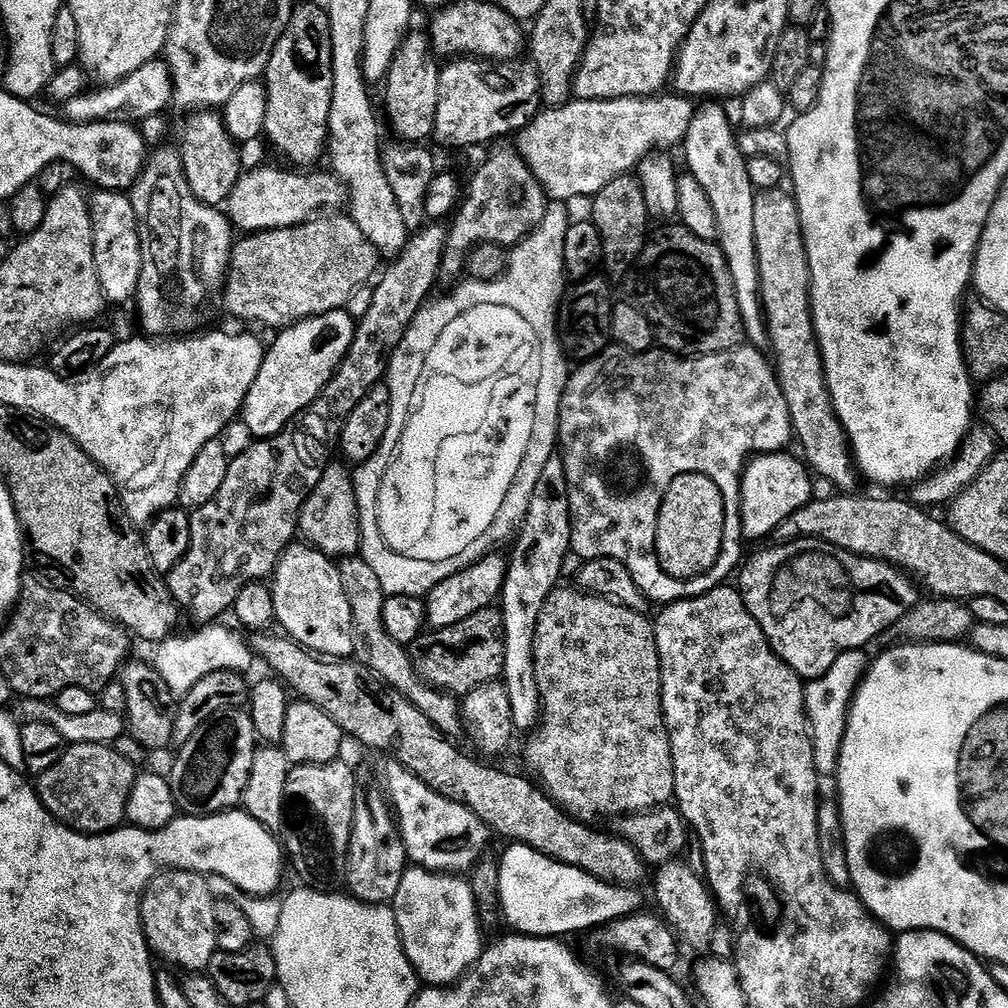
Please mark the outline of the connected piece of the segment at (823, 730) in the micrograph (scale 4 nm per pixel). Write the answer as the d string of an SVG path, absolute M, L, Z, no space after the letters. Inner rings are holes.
M863 651L847 652L830 666L824 676L807 681L804 690L804 705L808 711L808 726L814 750L816 771L821 777L831 777L840 763L840 747L844 741L844 727L848 724L848 710L856 689L860 687L870 667L869 657L864 657Z

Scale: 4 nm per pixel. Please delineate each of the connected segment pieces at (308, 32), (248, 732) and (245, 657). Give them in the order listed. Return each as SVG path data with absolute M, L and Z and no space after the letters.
M301 3L292 13L290 22L278 38L263 74L262 83L268 92L263 135L276 147L280 156L285 156L292 165L300 170L308 170L325 155L329 147L328 123L330 122L331 100L334 94L334 70L332 69L331 22L323 7L316 4Z
M243 707L229 708L206 721L185 745L178 748L176 761L172 764L170 779L177 809L190 816L213 816L235 809L243 801L244 791L250 782L250 766L254 766L257 747L258 737L254 730L254 722Z
M210 624L202 632L194 634L187 639L179 636L169 637L161 641L160 648L154 666L161 683L177 696L183 696L189 692L200 680L216 672L230 672L246 674L254 661L254 654L246 640L236 634L232 629L223 624Z

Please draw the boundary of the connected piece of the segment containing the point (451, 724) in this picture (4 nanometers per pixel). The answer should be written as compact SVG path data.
M363 558L341 559L339 569L342 587L349 598L350 611L353 614L353 631L355 632L355 655L363 667L371 670L375 676L390 688L396 689L408 698L408 701L434 726L445 734L453 734L462 728L462 708L457 697L446 691L437 690L431 683L425 682L418 675L413 657L405 645L394 642L390 634L386 634L384 625L384 602L386 593L382 591L382 582L378 582L378 574L370 570L368 563Z

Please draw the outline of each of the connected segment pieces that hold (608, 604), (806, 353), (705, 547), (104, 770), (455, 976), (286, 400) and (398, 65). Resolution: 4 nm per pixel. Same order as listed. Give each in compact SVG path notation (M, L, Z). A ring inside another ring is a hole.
M560 586L552 591L548 601L542 606L541 617L538 618L534 658L536 659L542 719L539 722L538 730L533 731L527 737L527 740L529 739L528 764L536 771L537 777L535 776L535 779L542 785L548 799L555 801L560 808L567 811L569 816L579 818L584 822L594 822L592 820L598 819L599 816L628 818L633 814L647 814L671 805L676 794L676 779L674 778L674 762L672 761L668 727L664 721L660 659L658 658L658 642L653 621L647 620L649 617L643 612L635 612L611 600L605 600L599 596L589 596L575 587L572 588Z
M780 188L757 191L754 202L760 303L764 305L764 319L768 321L770 349L776 355L776 378L788 403L795 439L798 444L800 440L804 447L811 471L817 477L825 476L830 483L837 484L840 487L837 489L852 490L855 489L852 487L858 481L858 476L853 468L853 457L849 455L847 435L836 417L824 377L824 360L820 356L820 343L816 340L816 327L812 321L811 278L800 211L795 199L785 192Z
M685 478L675 480L667 491L667 498L663 500L664 512L676 512L679 508L684 508L687 504L692 504L696 499L700 499L700 517L697 518L697 528L668 528L665 527L662 532L662 542L657 543L656 553L661 559L661 565L657 575L659 577L669 576L672 580L685 580L691 582L701 579L705 574L717 567L723 558L723 540L724 535L728 533L726 527L726 512L723 503L716 502L712 505L712 500L708 496L715 497L717 488L705 479Z
M74 744L65 747L62 758L50 766L50 770L43 772L35 781L36 795L54 819L73 828L76 832L83 832L86 836L101 836L103 832L114 832L126 820L126 806L128 795L134 786L138 769L115 747L106 744Z
M409 867L390 907L396 915L406 958L425 985L447 988L475 968L486 941L480 933L480 905L463 875Z
M341 310L315 316L310 320L301 320L277 335L280 337L273 342L272 348L270 344L265 351L264 361L258 370L258 378L254 378L254 386L250 386L244 399L242 422L252 432L253 437L267 438L278 435L291 420L305 412L315 400L319 400L322 390L328 385L354 342L357 321L354 316L352 320L350 313L351 311Z
M409 31L404 43L396 52L386 77L384 104L388 107L388 120L396 131L395 139L400 142L424 142L436 131L438 110L438 86L440 85L441 61L432 50L427 31Z

